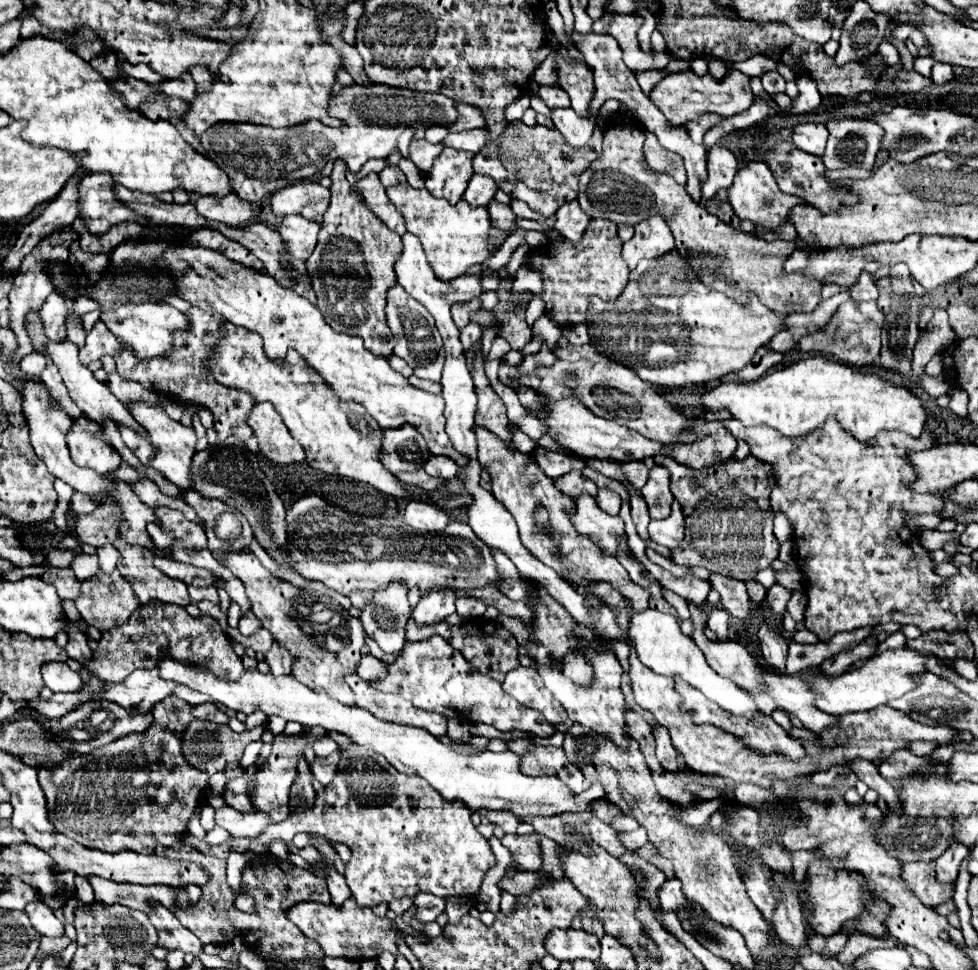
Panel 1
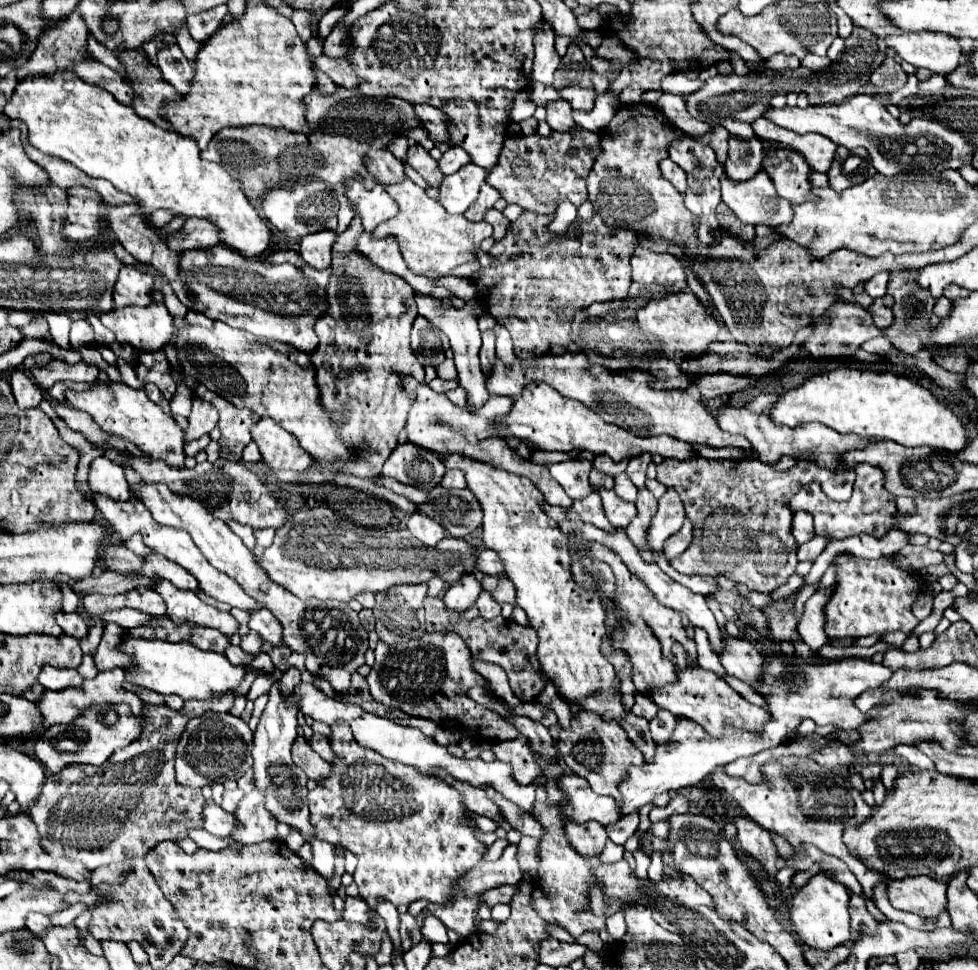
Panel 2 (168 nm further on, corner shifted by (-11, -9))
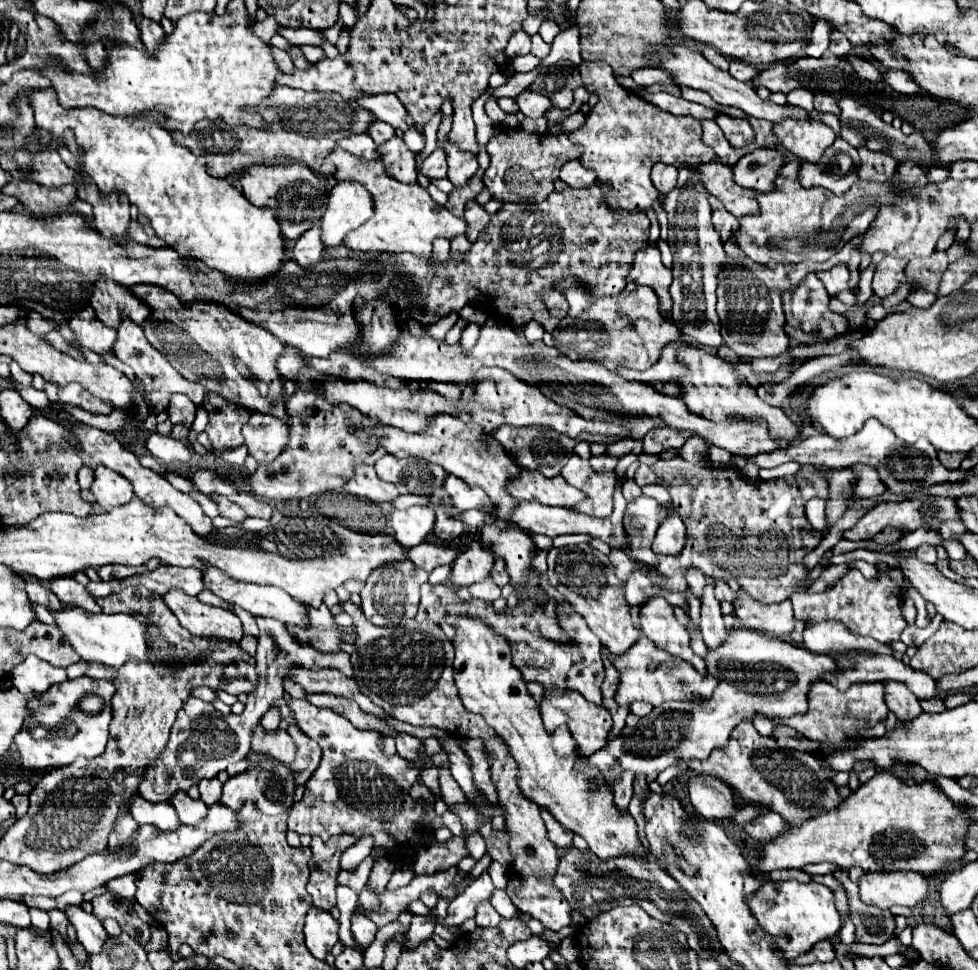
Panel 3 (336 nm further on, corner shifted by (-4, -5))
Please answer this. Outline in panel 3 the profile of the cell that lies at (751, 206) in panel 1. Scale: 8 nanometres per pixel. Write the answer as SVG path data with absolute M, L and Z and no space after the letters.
M712 159L710 163L700 165L698 169L702 173L702 181L708 193L720 199L732 215L746 217L746 215L760 213L756 191L736 185L730 165L724 165L718 159Z

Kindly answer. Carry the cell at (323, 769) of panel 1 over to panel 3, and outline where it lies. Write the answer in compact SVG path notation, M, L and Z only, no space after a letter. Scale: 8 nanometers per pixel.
M256 727L252 749L264 749L264 753L268 753L284 763L294 763L296 751L298 751L294 739L284 729L278 729L276 735L274 733L266 735L264 729L260 729L260 727Z

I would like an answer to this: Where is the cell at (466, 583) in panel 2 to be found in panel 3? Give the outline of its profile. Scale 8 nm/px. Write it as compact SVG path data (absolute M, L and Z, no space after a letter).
M472 541L470 547L452 565L454 587L468 587L472 583L486 579L492 565L494 565L494 557L488 557L488 553L480 549L480 543Z

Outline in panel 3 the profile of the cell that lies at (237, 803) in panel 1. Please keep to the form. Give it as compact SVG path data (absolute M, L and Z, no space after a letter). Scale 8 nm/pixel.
M214 777L214 779L204 779L198 783L198 789L200 789L200 797L206 801L206 805L212 805L212 803L218 803L216 799L222 797L222 783Z

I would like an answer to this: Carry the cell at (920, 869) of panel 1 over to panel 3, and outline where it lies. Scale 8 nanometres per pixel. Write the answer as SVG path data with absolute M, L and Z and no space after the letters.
M914 871L866 873L858 887L860 899L866 905L876 905L880 909L890 909L894 905L914 909L928 897L928 879Z

